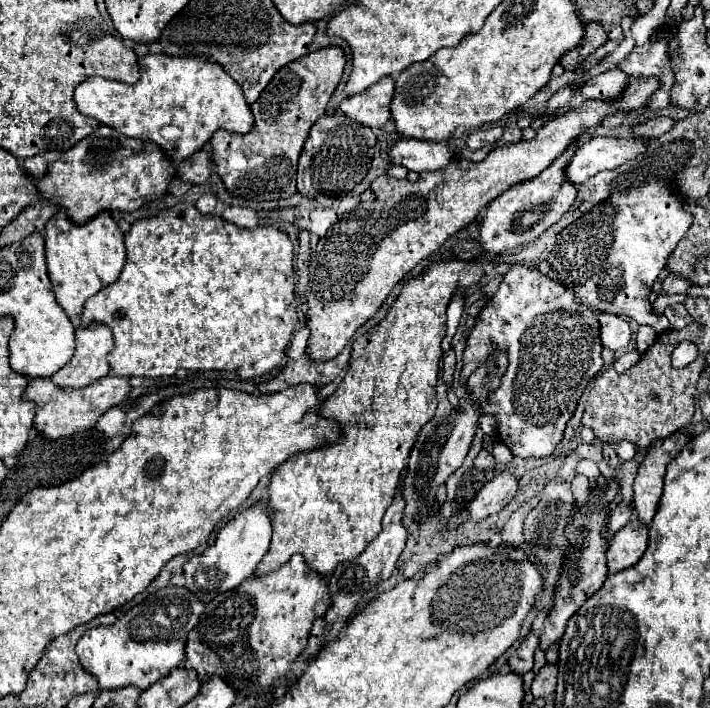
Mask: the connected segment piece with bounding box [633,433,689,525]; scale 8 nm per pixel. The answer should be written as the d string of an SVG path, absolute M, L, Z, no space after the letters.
M673 433L673 437L663 439L661 443L655 443L645 461L639 465L637 469L637 477L633 483L633 509L637 513L637 519L643 525L649 525L655 509L657 509L657 501L663 493L663 477L665 477L665 469L667 465L679 455L679 451L685 447L687 443L687 435L685 433Z

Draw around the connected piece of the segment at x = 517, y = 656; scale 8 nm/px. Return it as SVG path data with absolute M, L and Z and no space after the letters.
M529 633L521 645L515 649L515 653L509 657L509 669L517 675L525 675L533 667L533 653L539 645L539 637L535 633Z

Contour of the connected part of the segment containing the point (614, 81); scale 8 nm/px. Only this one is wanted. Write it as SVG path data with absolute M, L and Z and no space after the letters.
M611 69L585 81L581 95L585 99L617 99L617 95L621 95L621 89L625 89L625 81L627 75L621 73L621 69Z

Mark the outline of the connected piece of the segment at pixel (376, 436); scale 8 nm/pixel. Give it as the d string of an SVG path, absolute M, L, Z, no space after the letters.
M451 259L431 265L425 275L407 281L393 305L387 309L387 315L353 343L353 361L349 371L337 391L321 407L325 417L337 419L343 425L343 441L313 453L299 453L273 471L269 483L273 541L269 553L255 569L255 577L273 573L287 563L293 553L301 553L313 571L327 575L337 567L337 563L351 561L363 553L365 545L369 545L369 541L373 541L373 537L381 531L383 513L393 501L417 433L427 421L431 421L437 409L435 383L439 373L441 339L445 337L447 329L447 305L455 289L463 291L477 283L482 276L483 267L476 260Z

